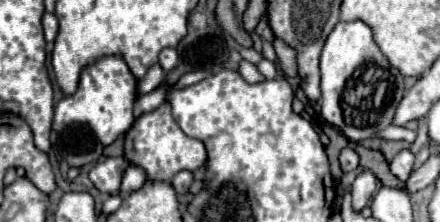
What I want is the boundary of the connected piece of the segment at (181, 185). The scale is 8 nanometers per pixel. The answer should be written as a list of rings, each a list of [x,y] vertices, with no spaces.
[[[188,170],[178,172],[178,174],[170,180],[170,184],[174,186],[174,190],[176,190],[178,194],[186,194],[186,192],[188,192],[188,186],[192,184],[192,172],[188,172]]]

